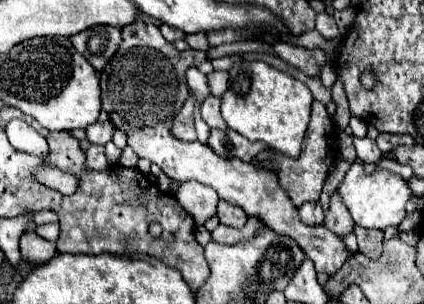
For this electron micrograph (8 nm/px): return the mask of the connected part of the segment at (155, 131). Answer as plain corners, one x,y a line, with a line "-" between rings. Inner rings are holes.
136,21
122,29
122,43
100,73
102,107
110,115
114,127
126,131
128,147
132,147
138,157
156,163
170,179
180,183
200,181
212,187
220,199
242,207
250,217
256,217
266,227
272,227
272,231
290,235
294,241
298,241
306,257
314,261
318,273
334,275
352,253
338,235
328,231
328,227
312,227
302,223
298,209
276,181
276,173
272,169
244,163
240,159
218,157
208,145
178,141
170,133
172,119
188,97
186,71
190,67
198,67
206,59
206,53
194,49
180,53
162,37
156,23

